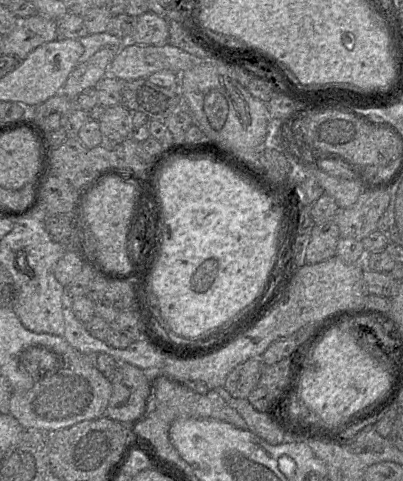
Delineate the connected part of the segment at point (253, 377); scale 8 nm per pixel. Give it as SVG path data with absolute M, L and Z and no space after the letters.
M250 358L238 364L226 377L224 388L234 398L246 399L259 385L262 373L260 358Z

